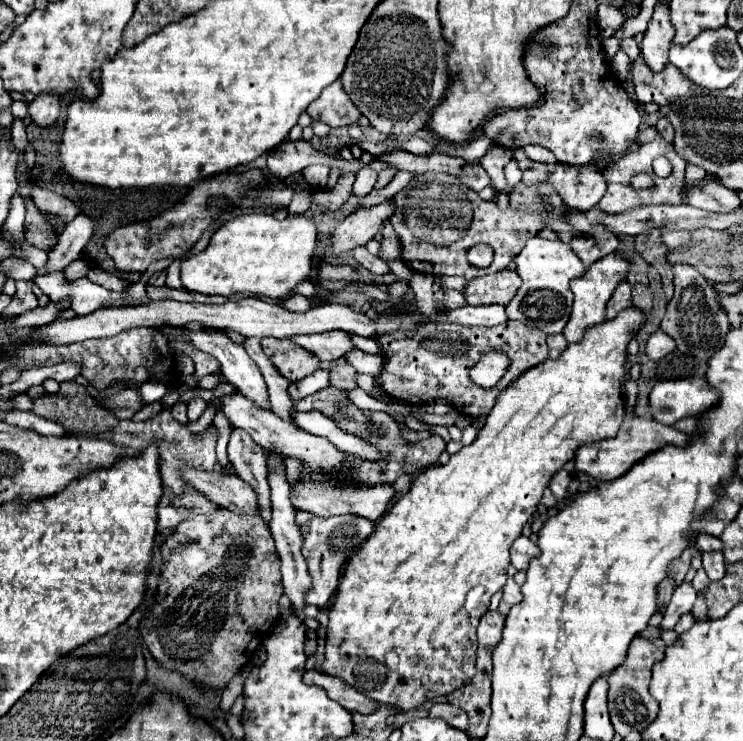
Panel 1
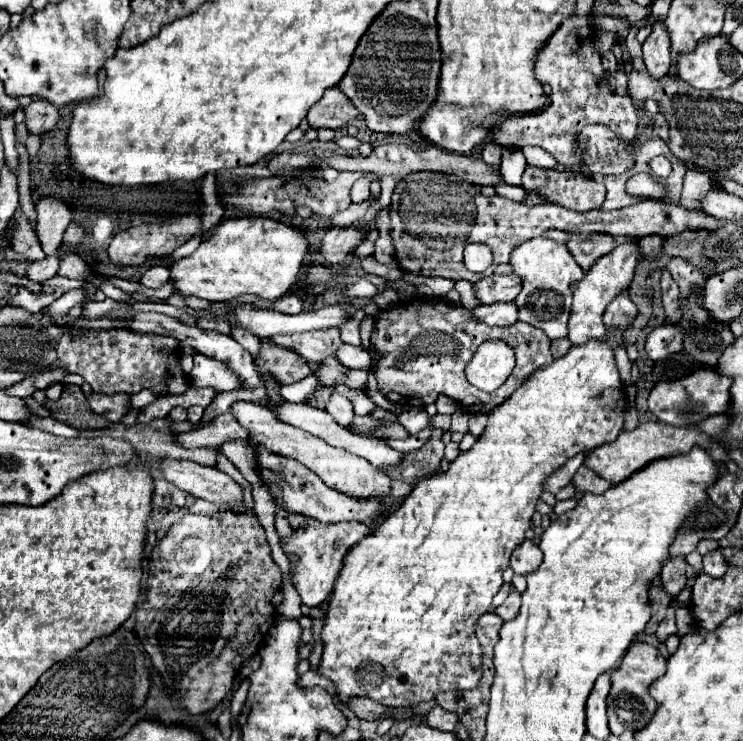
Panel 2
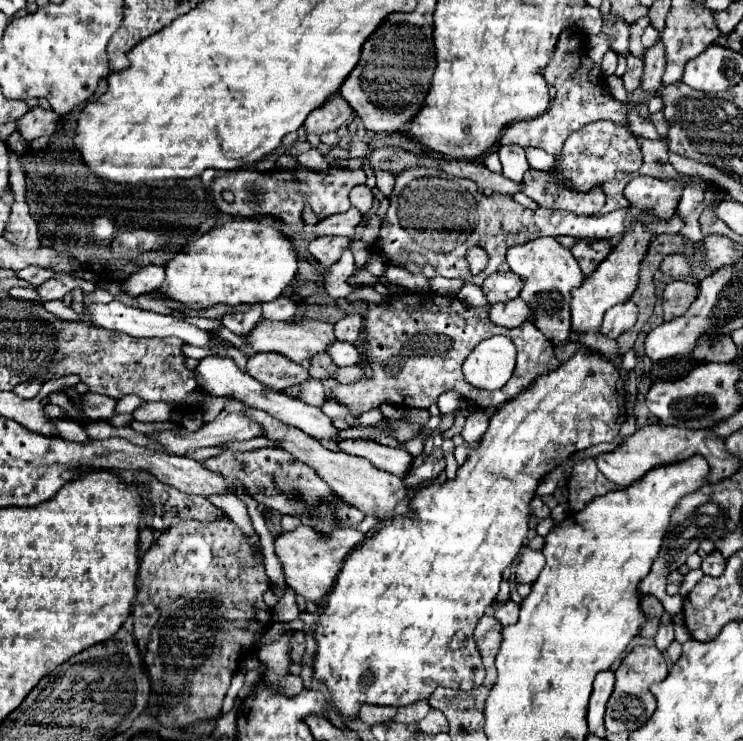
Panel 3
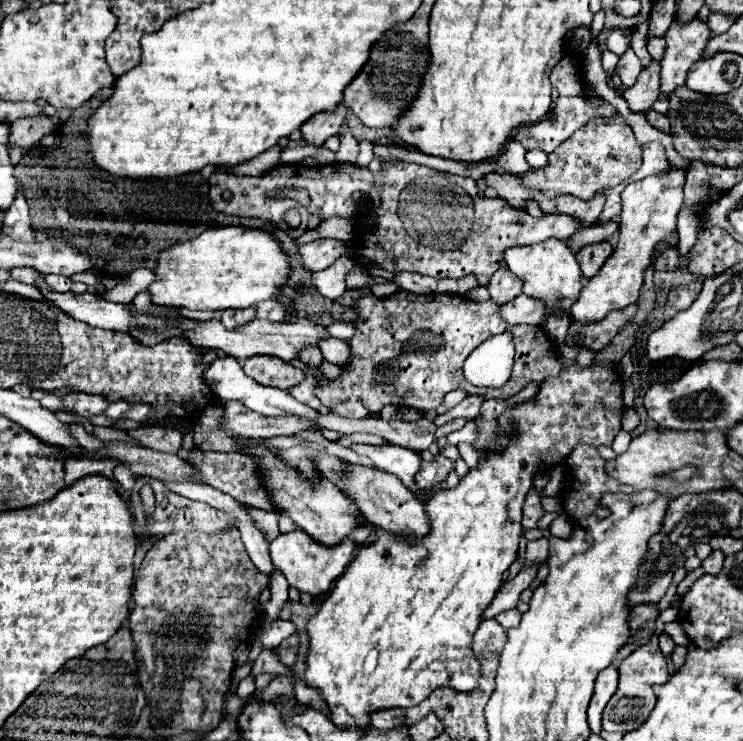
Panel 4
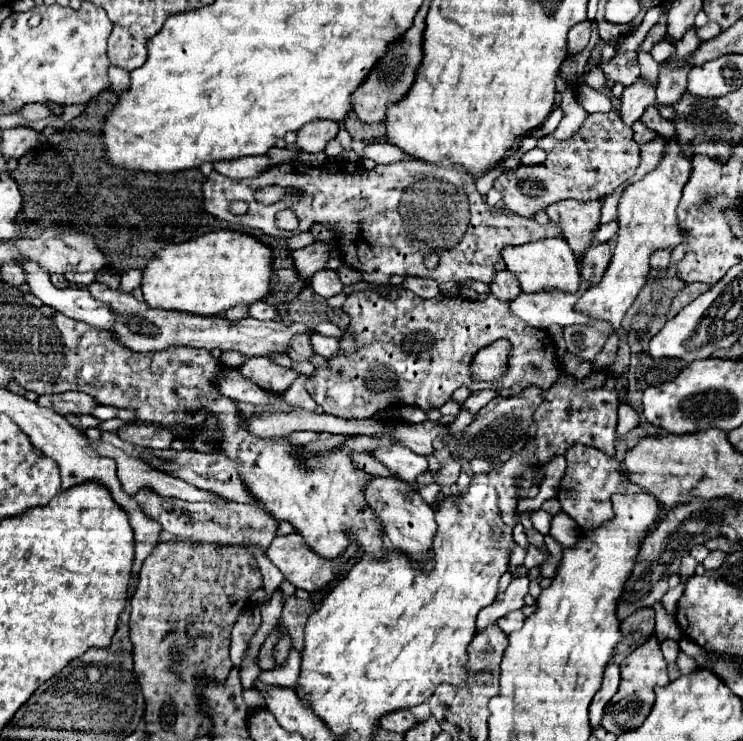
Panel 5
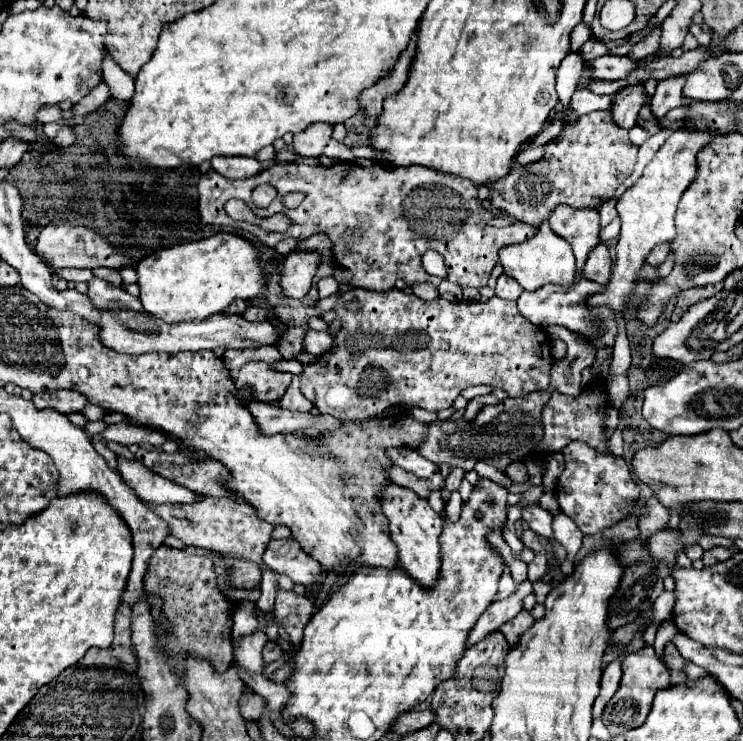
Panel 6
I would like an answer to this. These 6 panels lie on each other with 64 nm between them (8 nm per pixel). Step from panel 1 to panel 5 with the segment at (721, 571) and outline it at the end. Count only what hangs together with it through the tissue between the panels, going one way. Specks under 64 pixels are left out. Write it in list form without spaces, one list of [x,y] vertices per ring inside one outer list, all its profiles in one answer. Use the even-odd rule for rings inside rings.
[[[714,550],[714,552],[708,554],[708,558],[702,564],[704,564],[706,570],[716,570],[716,568],[720,568],[720,564],[722,564],[724,558],[726,558],[726,554],[722,550]]]

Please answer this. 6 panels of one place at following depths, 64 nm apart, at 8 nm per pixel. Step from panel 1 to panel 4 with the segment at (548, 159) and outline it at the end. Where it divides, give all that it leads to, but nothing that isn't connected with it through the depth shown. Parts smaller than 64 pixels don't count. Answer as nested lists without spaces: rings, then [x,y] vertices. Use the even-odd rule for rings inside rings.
[[[528,150],[526,152],[526,162],[532,166],[532,168],[542,168],[546,162],[548,162],[548,156],[540,150]]]

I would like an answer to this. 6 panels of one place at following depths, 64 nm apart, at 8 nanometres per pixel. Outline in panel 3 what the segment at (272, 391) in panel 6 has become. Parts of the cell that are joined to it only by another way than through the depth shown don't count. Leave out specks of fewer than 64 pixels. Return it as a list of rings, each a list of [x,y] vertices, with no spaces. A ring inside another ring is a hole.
[[[260,352],[250,356],[248,374],[272,390],[286,390],[308,380],[306,368],[300,368],[300,364],[290,362],[286,356],[274,352]]]

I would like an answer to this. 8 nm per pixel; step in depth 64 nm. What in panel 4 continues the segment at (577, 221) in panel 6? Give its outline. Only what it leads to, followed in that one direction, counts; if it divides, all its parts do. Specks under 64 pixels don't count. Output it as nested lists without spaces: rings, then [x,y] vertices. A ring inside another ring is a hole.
[[[596,194],[592,200],[580,200],[574,196],[558,196],[554,200],[546,200],[538,196],[538,204],[546,214],[568,214],[576,218],[582,226],[592,226],[598,222],[598,216],[604,208],[604,196]]]

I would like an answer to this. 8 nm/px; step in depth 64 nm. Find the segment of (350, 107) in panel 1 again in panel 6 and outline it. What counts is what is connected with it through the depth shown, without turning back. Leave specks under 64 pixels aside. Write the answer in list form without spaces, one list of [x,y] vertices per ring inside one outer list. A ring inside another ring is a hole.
[[[312,124],[308,130],[294,136],[294,152],[304,158],[316,158],[332,138],[330,124]]]

